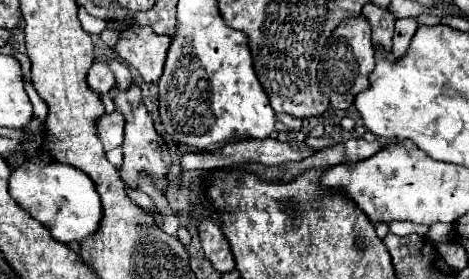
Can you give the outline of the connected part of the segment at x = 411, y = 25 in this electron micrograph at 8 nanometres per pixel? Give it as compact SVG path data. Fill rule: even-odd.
M407 17L407 19L397 19L395 23L395 33L393 33L393 55L397 59L401 59L405 53L407 53L407 47L409 47L409 41L411 37L415 35L417 31L417 21Z

